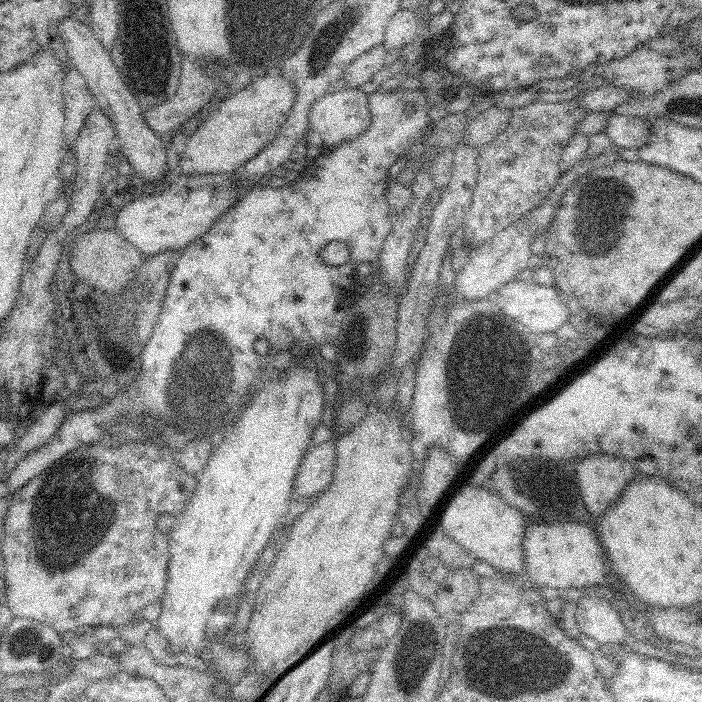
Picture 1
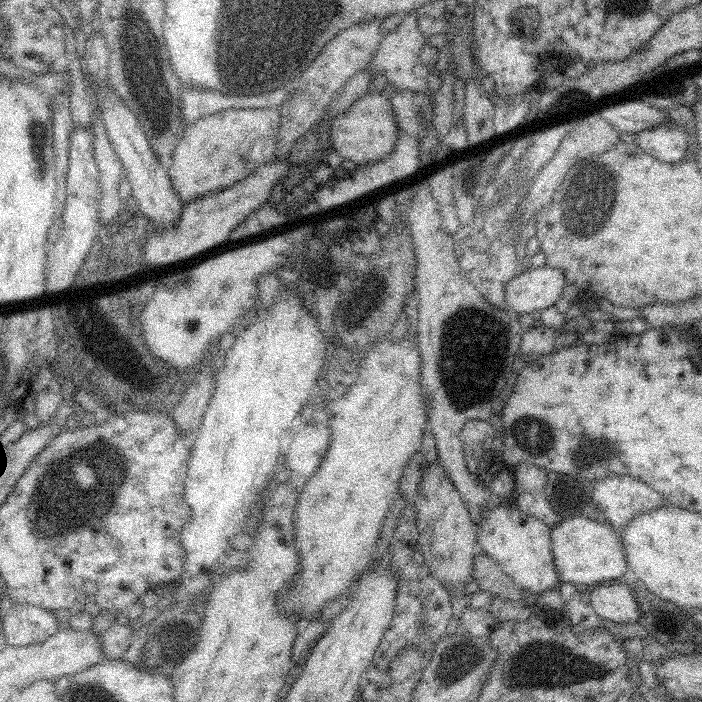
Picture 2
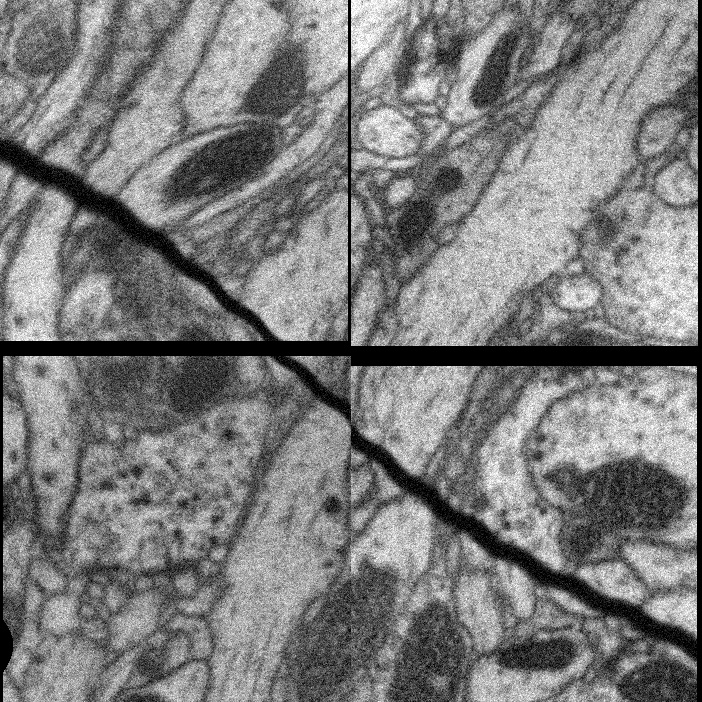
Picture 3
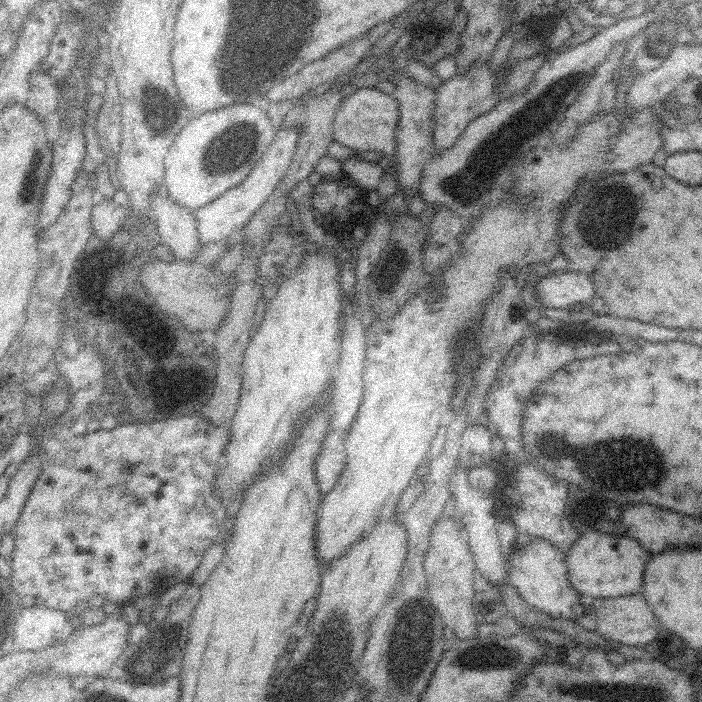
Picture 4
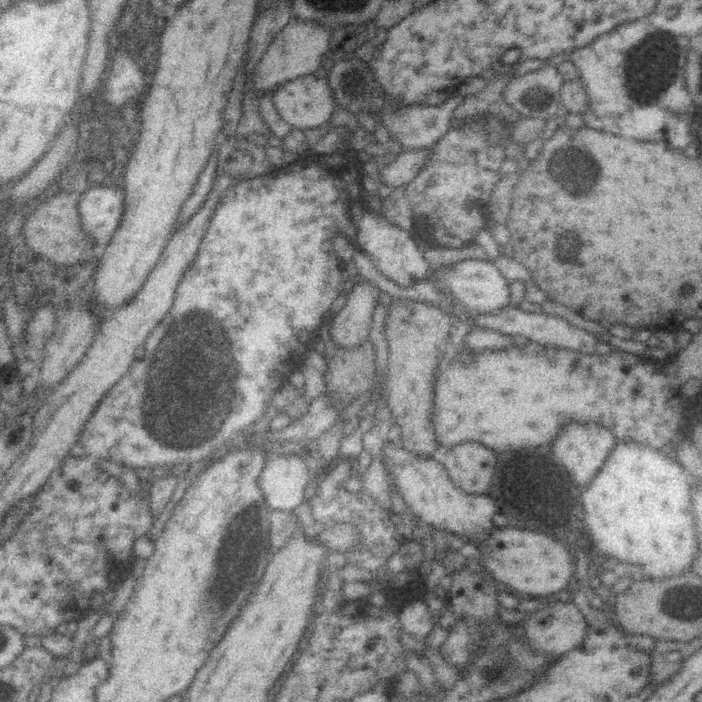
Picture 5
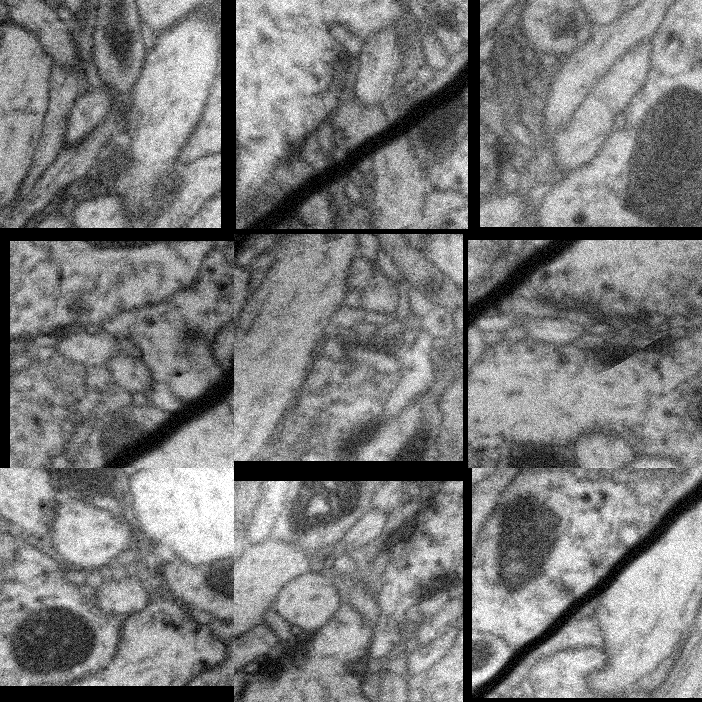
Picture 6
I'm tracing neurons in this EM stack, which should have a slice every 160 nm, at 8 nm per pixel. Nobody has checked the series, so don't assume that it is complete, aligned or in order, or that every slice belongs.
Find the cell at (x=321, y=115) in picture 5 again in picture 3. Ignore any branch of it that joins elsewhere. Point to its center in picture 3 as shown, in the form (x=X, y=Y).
(x=385, y=131)

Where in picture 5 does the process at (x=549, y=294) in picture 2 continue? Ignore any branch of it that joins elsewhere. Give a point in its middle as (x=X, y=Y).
(x=478, y=284)

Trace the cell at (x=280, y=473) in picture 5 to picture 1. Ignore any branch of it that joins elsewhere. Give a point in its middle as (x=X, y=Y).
(x=316, y=472)

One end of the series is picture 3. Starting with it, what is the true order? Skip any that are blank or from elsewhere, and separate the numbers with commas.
3, 4, 2, 1, 6, 5

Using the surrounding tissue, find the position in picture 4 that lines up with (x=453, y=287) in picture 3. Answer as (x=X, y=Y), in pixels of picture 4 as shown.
(x=443, y=302)

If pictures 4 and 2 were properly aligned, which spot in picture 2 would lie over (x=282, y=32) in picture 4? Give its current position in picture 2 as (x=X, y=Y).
(x=287, y=42)

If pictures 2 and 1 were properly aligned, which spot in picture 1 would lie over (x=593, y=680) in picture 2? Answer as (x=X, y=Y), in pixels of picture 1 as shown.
(x=586, y=693)

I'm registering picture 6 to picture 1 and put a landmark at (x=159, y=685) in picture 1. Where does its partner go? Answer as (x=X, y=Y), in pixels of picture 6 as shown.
(x=630, y=657)

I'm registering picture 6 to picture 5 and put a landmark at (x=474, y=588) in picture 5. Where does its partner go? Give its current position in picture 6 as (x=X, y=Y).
(x=12, y=555)

